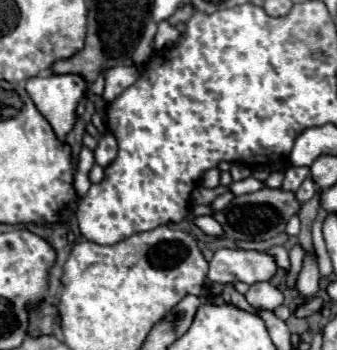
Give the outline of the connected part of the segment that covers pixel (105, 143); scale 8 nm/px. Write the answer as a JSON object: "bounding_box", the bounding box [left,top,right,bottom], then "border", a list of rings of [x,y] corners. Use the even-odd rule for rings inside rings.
{"bounding_box":[94,133,118,167],"border":[[[105,133],[99,136],[98,146],[94,149],[95,162],[106,167],[117,156],[118,145],[112,133]]]}

